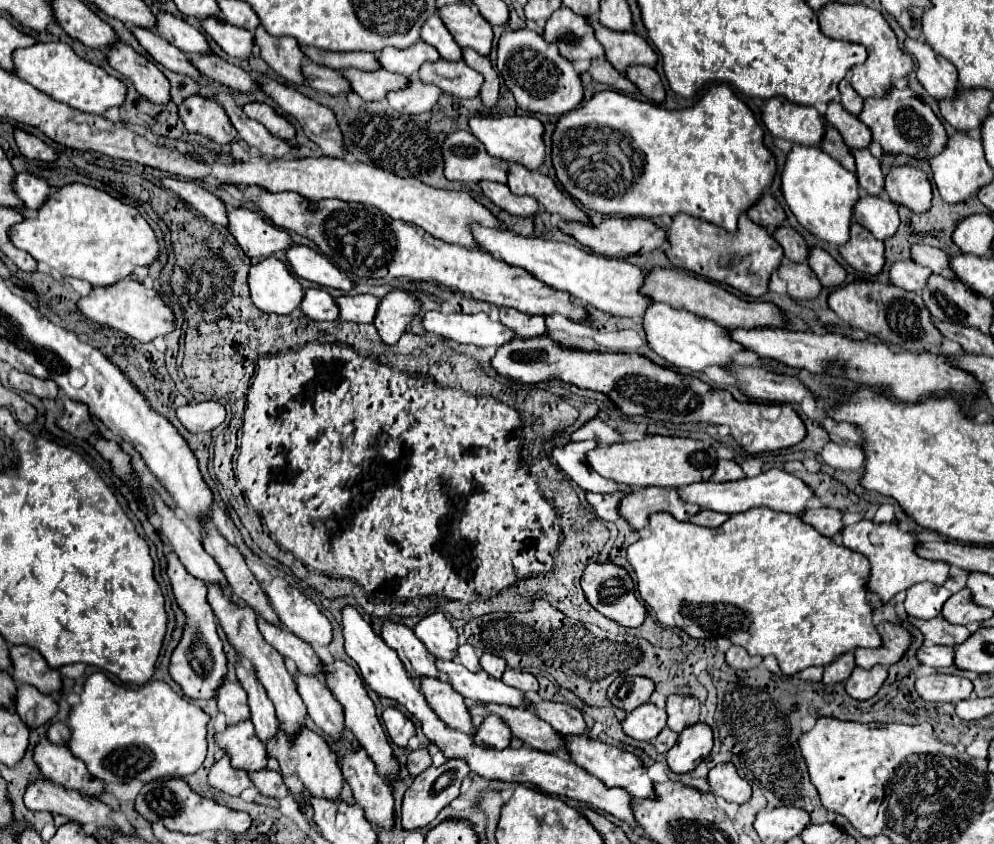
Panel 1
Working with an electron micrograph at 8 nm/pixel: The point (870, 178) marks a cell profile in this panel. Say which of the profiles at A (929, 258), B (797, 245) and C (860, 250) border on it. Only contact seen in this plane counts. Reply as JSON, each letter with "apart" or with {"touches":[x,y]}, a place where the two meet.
{"A":"apart","B":"apart","C":"apart"}

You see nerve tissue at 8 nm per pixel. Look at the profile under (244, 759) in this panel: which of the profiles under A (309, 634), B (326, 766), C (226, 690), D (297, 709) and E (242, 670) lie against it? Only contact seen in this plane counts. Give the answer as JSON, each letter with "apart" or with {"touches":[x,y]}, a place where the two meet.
{"A":"apart","B":{"touches":[265,751]},"C":{"touches":[239,722]},"D":"apart","E":{"touches":[255,731]}}

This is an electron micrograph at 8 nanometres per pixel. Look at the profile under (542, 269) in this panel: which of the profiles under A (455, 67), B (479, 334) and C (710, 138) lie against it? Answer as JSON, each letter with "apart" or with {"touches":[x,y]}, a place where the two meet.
{"A":"apart","B":"apart","C":"apart"}

